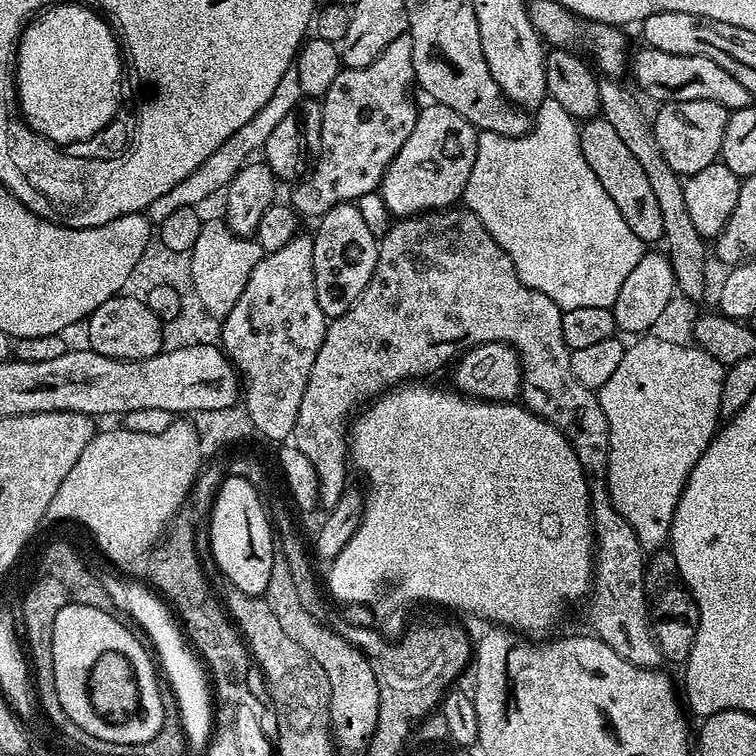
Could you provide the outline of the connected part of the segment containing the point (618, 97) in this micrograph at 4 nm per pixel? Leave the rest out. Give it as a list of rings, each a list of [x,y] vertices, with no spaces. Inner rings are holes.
[[[604,76],[599,81],[599,115],[606,122],[610,122],[610,126],[614,126],[618,138],[622,138],[623,144],[630,149],[630,154],[634,154],[634,159],[638,161],[638,166],[642,166],[650,186],[654,189],[654,198],[658,198],[658,210],[662,210],[662,240],[663,243],[668,243],[666,255],[676,279],[679,295],[684,295],[688,300],[700,300],[704,296],[704,287],[708,284],[708,276],[704,273],[708,268],[708,256],[704,253],[706,240],[698,234],[690,214],[686,211],[684,180],[677,172],[670,170],[666,158],[662,158],[662,150],[658,150],[658,142],[654,138],[652,120],[649,113],[647,116],[640,109],[639,102],[632,97],[633,89],[623,88],[620,85],[621,81],[613,77]]]

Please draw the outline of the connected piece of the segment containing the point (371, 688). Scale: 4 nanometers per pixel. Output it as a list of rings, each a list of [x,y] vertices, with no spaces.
[[[276,550],[272,553],[270,566],[270,582],[265,592],[268,608],[274,610],[278,623],[291,633],[292,637],[304,644],[316,659],[328,669],[330,682],[330,706],[328,717],[332,720],[332,738],[335,747],[341,753],[360,752],[367,749],[372,735],[376,733],[380,691],[378,678],[372,669],[372,662],[365,656],[361,648],[356,648],[346,638],[340,636],[335,627],[327,628],[320,620],[315,620],[304,605],[305,597],[296,588],[294,574],[290,574],[290,566],[284,553]]]

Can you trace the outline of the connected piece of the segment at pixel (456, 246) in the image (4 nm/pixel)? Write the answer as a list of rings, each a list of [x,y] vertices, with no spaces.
[[[453,206],[434,212],[421,212],[418,216],[397,219],[395,223],[385,236],[379,237],[378,262],[358,302],[354,302],[346,314],[329,319],[318,358],[314,358],[314,366],[310,366],[310,378],[306,382],[306,394],[302,394],[302,406],[298,406],[298,422],[290,440],[314,465],[320,483],[319,507],[330,510],[344,493],[348,468],[350,472],[350,440],[346,429],[357,409],[405,382],[428,378],[431,372],[438,371],[443,364],[451,365],[469,348],[486,342],[509,344],[520,357],[519,399],[535,416],[550,422],[568,439],[591,481],[594,567],[592,587],[586,597],[588,620],[593,628],[591,631],[597,640],[606,642],[614,654],[622,654],[626,662],[643,668],[659,669],[665,659],[652,634],[643,589],[646,549],[638,542],[634,530],[630,530],[630,522],[618,514],[612,499],[608,497],[608,486],[604,481],[608,471],[606,414],[602,414],[599,395],[593,389],[582,386],[582,382],[578,382],[578,378],[574,378],[570,371],[570,349],[562,338],[562,309],[546,298],[546,294],[526,286],[522,278],[518,278],[518,270],[514,270],[514,262],[510,262],[506,250],[494,242],[476,213],[469,212],[467,207]]]

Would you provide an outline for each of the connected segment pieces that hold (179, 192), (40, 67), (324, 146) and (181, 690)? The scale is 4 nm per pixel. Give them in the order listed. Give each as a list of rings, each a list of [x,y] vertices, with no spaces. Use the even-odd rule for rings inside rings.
[[[293,64],[282,74],[278,86],[274,86],[274,94],[270,94],[266,106],[262,106],[262,110],[258,110],[258,114],[254,114],[250,122],[234,130],[234,134],[230,134],[230,138],[226,138],[226,142],[222,142],[222,146],[218,146],[218,150],[214,150],[214,154],[210,154],[210,158],[206,158],[206,162],[202,162],[202,166],[194,170],[194,174],[186,174],[186,178],[182,178],[178,186],[172,187],[167,194],[160,195],[146,210],[148,219],[153,225],[159,226],[164,218],[173,214],[174,210],[182,207],[196,208],[203,200],[210,199],[215,192],[223,193],[228,183],[238,174],[238,170],[255,157],[252,156],[255,152],[257,155],[263,149],[266,138],[270,138],[270,133],[278,127],[278,122],[282,122],[282,118],[286,118],[286,114],[294,110],[294,106],[303,96],[304,91],[299,83],[298,70]]]
[[[78,4],[50,8],[29,21],[21,32],[14,74],[16,98],[19,111],[21,108],[24,114],[23,121],[33,132],[57,146],[74,146],[104,129],[119,111],[122,52],[113,27],[95,9]]]
[[[408,31],[394,38],[370,66],[361,68],[341,67],[338,78],[330,85],[330,90],[322,98],[322,138],[320,139],[320,155],[318,163],[295,185],[290,203],[301,217],[319,218],[339,204],[360,202],[363,196],[377,191],[384,181],[390,162],[402,150],[406,138],[410,138],[410,130],[414,130],[414,122],[418,104],[412,101],[408,91],[414,88],[414,42]]]
[[[143,583],[141,584],[114,585],[112,588],[112,600],[122,611],[129,612],[140,623],[141,629],[139,628],[139,631],[147,637],[150,644],[150,639],[152,639],[153,645],[151,644],[151,647],[154,652],[154,647],[156,647],[157,653],[155,652],[155,655],[158,657],[159,667],[177,696],[181,726],[184,728],[187,747],[191,751],[196,751],[196,754],[203,754],[208,749],[208,742],[214,735],[214,722],[212,724],[214,696],[210,691],[209,677],[206,675],[197,653],[190,647],[181,625],[174,619],[169,605],[155,591],[149,590]]]

